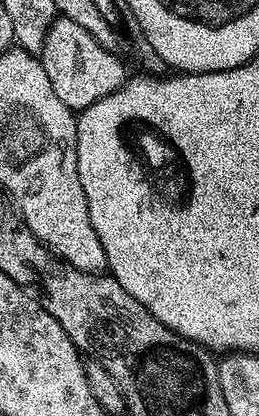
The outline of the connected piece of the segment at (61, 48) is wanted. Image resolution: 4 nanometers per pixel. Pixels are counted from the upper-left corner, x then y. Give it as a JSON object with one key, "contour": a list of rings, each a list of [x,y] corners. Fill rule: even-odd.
{"contour":[[[64,16],[54,18],[39,53],[47,80],[51,80],[51,88],[55,88],[55,96],[59,96],[59,100],[74,112],[86,110],[127,81],[125,66],[117,56],[114,51],[103,48],[87,28],[79,28],[75,20]]]}

